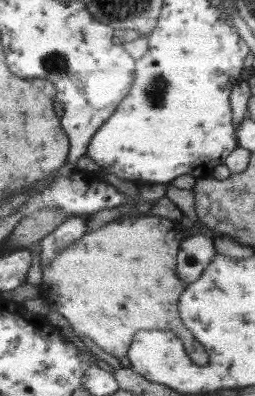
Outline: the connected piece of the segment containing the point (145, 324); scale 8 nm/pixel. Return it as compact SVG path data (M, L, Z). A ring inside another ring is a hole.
M142 209L140 217L113 220L107 224L89 231L71 246L62 249L49 265L42 267L42 285L40 297L43 297L49 307L63 315L78 335L86 335L93 339L103 351L115 356L121 361L126 355L136 331L174 331L175 335L183 337L183 347L189 359L197 365L208 364L208 353L192 333L183 325L177 313L177 301L186 288L176 274L179 246L185 235L175 221L158 215L147 216Z

